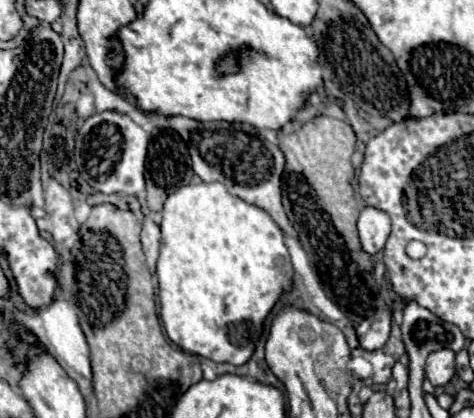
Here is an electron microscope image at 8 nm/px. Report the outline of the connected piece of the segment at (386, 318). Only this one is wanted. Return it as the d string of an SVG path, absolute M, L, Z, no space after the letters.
M378 309L372 317L358 323L356 333L358 333L358 341L362 349L374 351L374 349L384 347L390 335L390 323L392 323L390 309Z

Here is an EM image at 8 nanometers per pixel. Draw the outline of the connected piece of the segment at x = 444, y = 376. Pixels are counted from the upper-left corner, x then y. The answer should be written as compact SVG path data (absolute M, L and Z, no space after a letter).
M450 349L430 353L426 359L424 373L434 387L446 385L454 375L454 353Z

